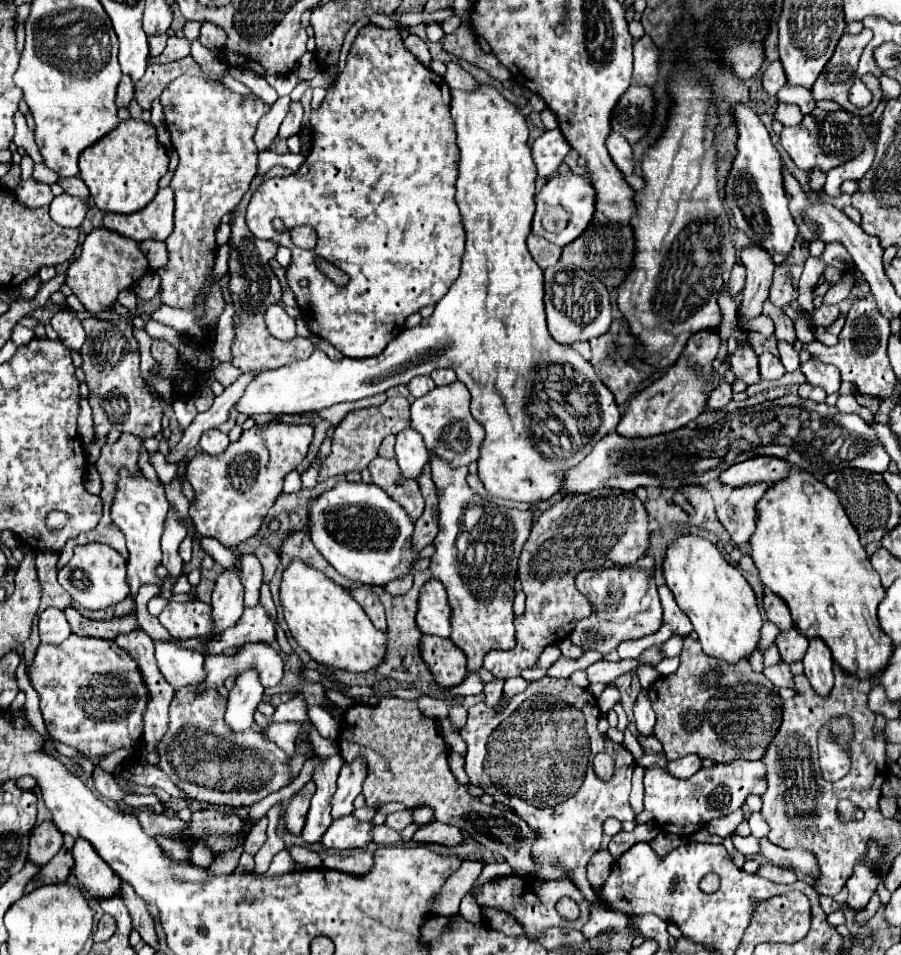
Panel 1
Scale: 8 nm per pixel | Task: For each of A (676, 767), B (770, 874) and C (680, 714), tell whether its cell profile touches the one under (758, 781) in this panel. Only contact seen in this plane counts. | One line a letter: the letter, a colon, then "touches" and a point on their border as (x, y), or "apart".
A: touches (679, 777)
B: apart
C: touches (738, 759)

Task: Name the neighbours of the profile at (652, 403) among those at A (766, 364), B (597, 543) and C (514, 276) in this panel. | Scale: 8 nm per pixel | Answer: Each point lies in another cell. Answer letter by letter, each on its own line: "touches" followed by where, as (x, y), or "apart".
A: apart
B: apart
C: touches (619, 420)

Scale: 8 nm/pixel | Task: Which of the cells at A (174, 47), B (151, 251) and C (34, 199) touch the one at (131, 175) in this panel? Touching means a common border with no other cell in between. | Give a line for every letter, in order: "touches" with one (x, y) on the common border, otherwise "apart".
A: apart
B: apart
C: apart

